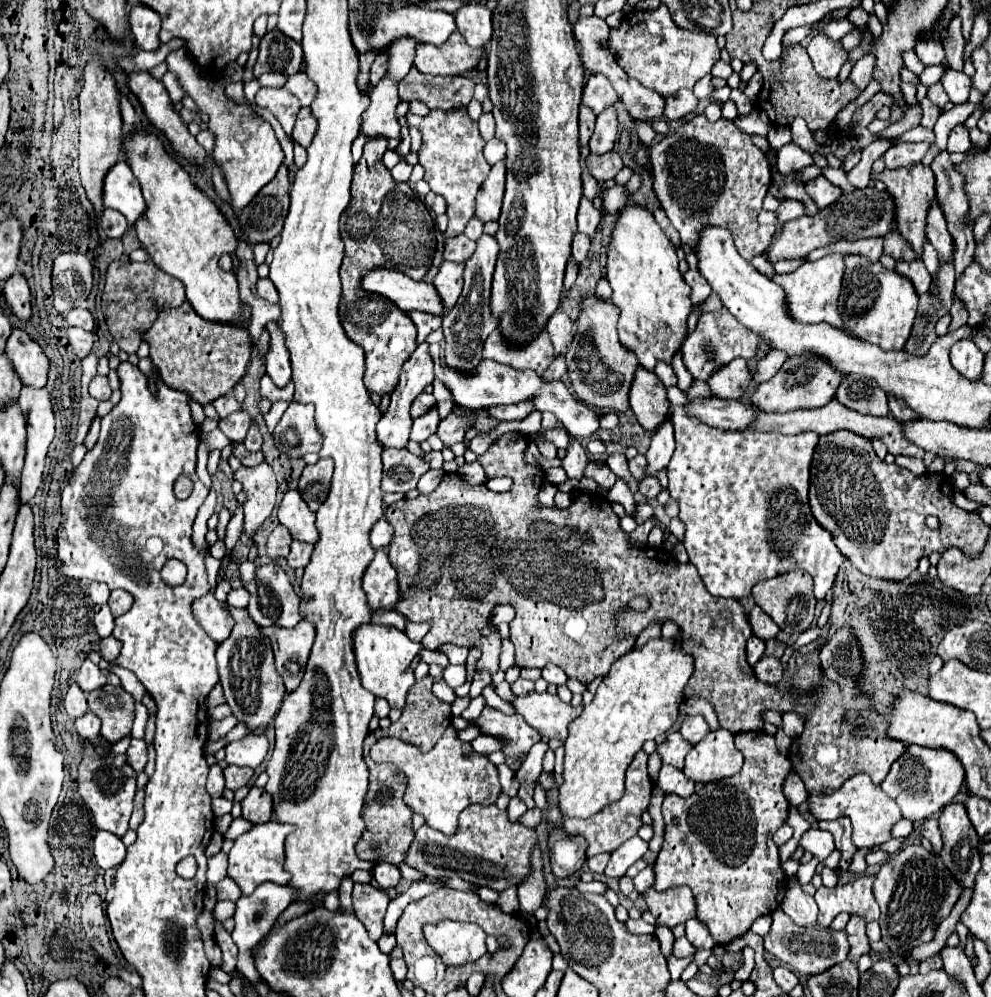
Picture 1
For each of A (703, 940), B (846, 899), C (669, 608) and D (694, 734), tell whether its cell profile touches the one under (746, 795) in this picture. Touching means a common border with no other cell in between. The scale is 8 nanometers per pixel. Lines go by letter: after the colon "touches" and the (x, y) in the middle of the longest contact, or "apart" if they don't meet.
A: touches (707, 928)
B: apart
C: touches (747, 730)
D: apart

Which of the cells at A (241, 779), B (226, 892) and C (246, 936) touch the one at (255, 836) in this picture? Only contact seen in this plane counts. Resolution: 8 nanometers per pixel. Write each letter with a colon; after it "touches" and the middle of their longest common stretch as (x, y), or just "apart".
A: apart
B: touches (236, 883)
C: touches (265, 882)

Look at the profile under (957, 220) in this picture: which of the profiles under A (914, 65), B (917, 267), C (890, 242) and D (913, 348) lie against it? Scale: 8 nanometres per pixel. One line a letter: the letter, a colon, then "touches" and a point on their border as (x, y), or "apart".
A: apart
B: apart
C: apart
D: touches (954, 266)

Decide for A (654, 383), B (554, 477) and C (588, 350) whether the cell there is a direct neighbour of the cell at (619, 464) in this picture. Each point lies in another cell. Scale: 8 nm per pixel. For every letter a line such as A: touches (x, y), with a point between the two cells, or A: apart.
A: apart
B: apart
C: apart

